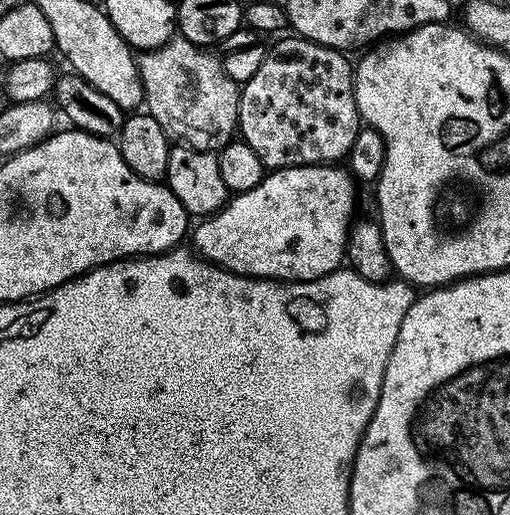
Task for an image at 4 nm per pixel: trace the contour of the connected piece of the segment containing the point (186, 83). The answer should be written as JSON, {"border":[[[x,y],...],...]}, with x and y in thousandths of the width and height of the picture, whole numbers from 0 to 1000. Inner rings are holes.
{"border":[[[347,66],[316,93],[276,99],[271,122],[288,223],[318,245],[331,274],[380,291],[429,297],[455,278],[467,256],[473,165],[443,144],[433,111],[408,101],[414,99]]]}

